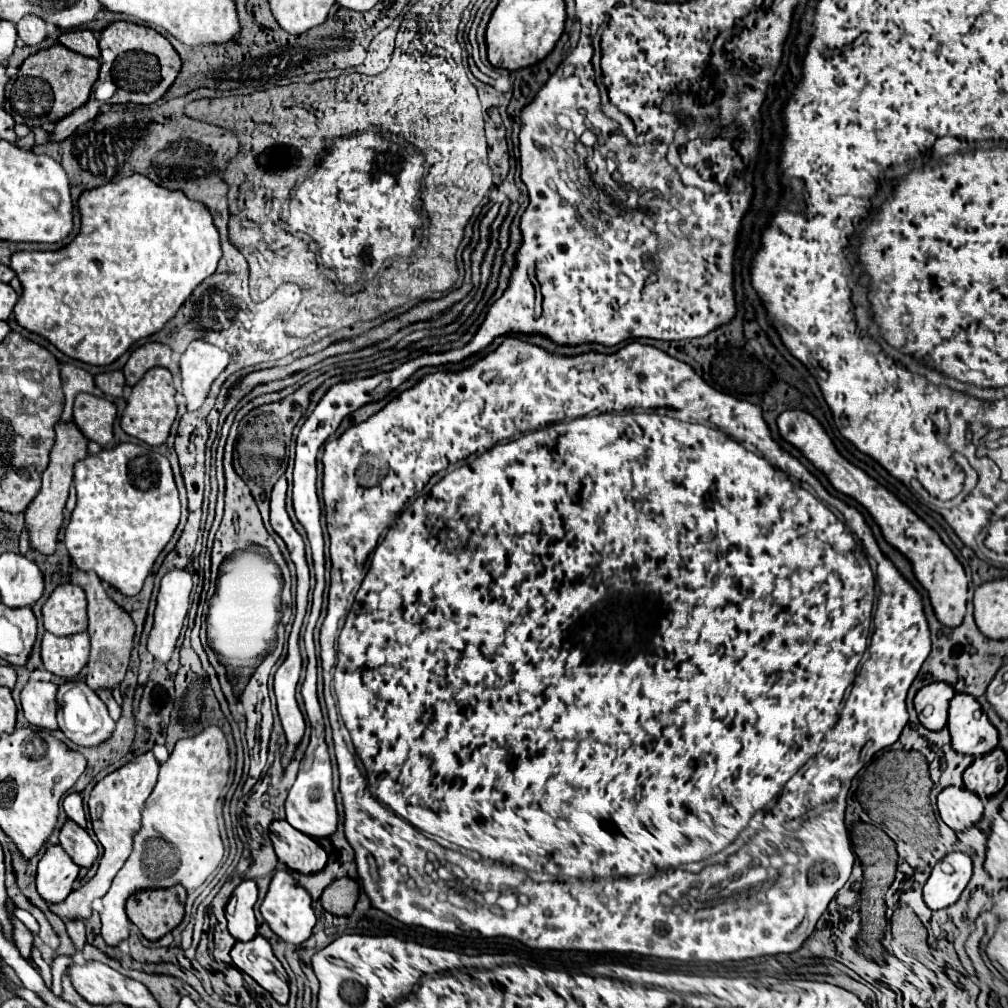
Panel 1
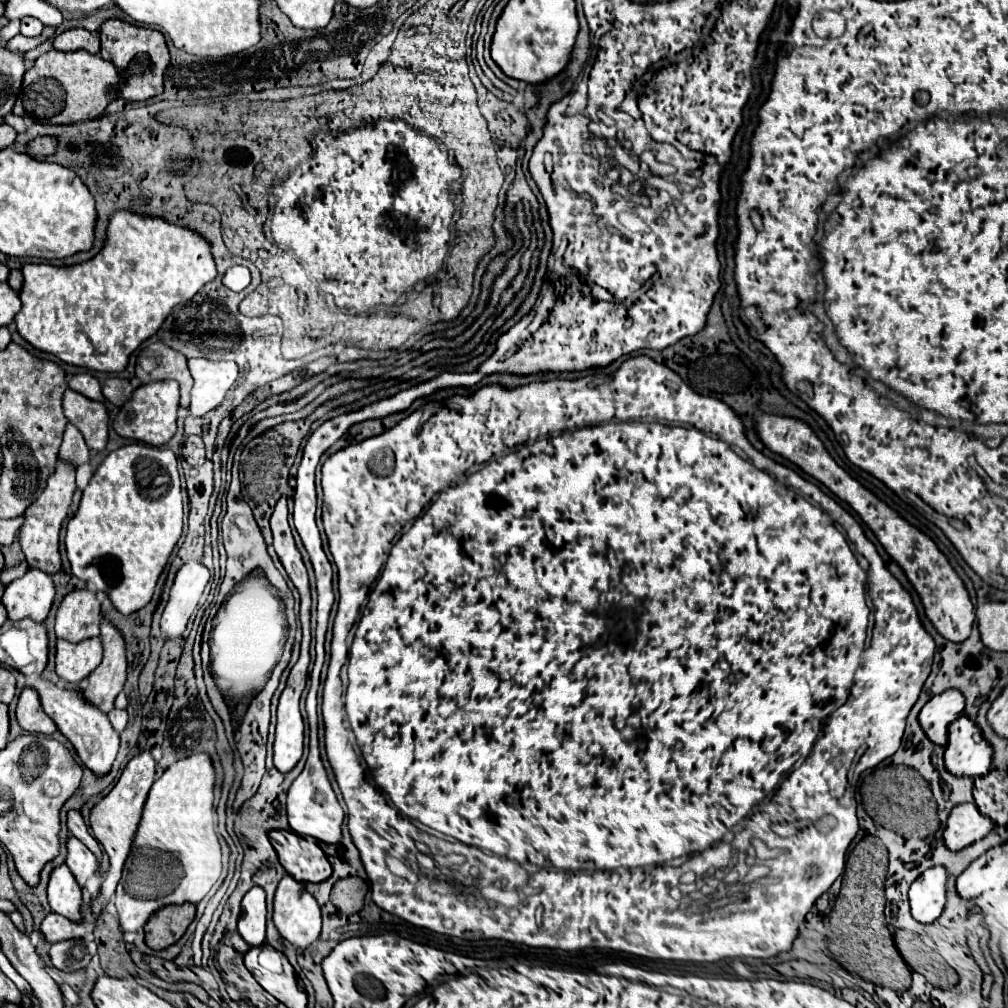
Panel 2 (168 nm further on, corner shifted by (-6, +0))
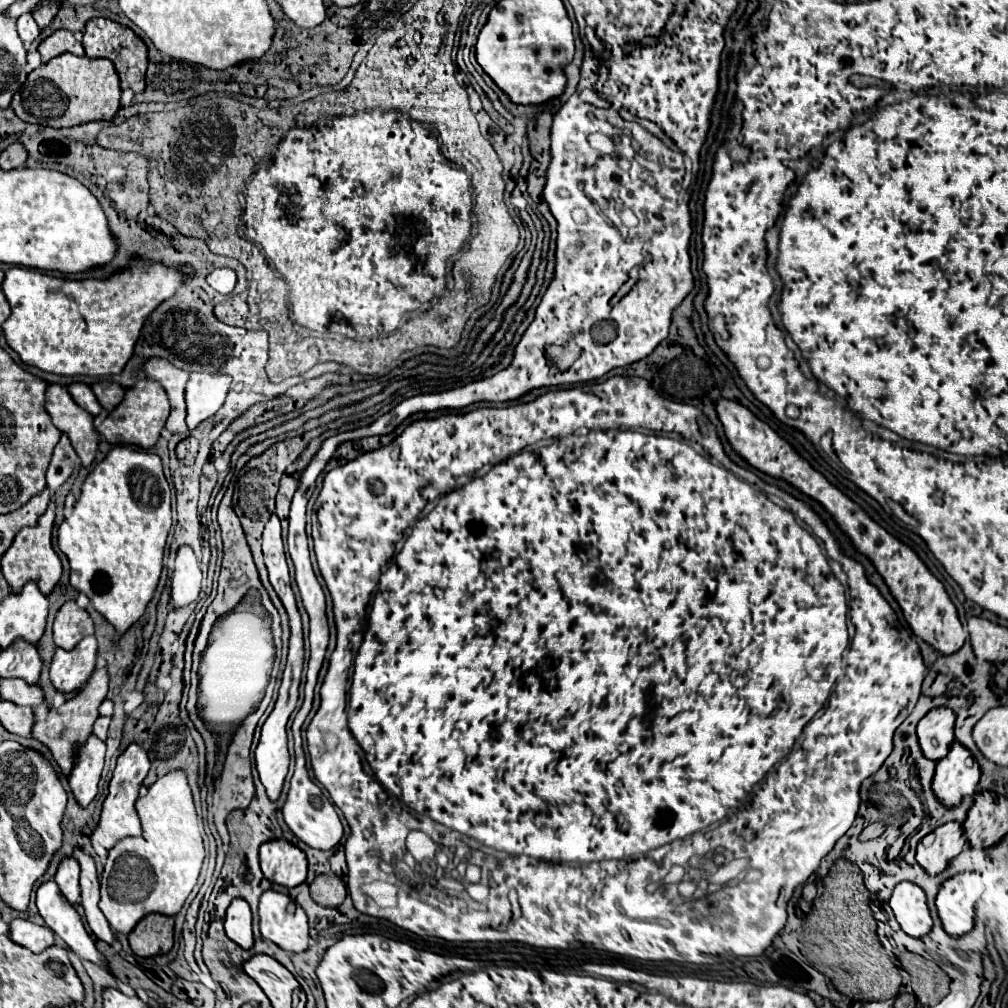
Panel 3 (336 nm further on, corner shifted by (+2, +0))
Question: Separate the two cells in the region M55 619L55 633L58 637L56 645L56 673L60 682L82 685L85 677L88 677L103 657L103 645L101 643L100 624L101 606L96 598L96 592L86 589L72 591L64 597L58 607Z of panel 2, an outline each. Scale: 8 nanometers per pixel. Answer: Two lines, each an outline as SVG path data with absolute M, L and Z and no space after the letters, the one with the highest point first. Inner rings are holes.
M91 588L68 593L57 610L55 633L59 639L80 643L99 637L101 606Z
M99 637L84 639L80 643L71 643L63 639L57 640L56 673L60 682L82 685L103 657L103 645Z

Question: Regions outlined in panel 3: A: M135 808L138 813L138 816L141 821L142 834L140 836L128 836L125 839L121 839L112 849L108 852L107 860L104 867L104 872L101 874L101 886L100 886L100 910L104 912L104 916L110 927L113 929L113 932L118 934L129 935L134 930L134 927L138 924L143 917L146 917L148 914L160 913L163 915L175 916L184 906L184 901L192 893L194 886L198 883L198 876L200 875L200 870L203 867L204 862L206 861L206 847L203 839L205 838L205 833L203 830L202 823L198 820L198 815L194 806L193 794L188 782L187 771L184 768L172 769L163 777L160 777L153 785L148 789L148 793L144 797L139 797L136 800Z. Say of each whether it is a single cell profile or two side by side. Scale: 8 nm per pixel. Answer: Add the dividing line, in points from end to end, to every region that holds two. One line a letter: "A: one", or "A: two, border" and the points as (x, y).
A: one

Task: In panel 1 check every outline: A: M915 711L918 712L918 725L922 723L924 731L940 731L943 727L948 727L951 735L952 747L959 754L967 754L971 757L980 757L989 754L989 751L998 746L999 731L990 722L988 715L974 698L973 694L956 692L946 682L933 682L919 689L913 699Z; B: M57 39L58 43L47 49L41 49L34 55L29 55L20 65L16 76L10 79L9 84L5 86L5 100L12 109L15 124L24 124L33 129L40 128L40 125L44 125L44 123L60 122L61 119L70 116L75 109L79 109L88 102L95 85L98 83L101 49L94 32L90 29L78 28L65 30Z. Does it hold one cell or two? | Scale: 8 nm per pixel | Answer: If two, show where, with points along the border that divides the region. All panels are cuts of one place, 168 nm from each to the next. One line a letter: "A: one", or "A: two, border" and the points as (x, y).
A: two, border (956, 692), (949, 701), (949, 707), (946, 712), (947, 725)
B: two, border (58, 42), (85, 56), (98, 59)

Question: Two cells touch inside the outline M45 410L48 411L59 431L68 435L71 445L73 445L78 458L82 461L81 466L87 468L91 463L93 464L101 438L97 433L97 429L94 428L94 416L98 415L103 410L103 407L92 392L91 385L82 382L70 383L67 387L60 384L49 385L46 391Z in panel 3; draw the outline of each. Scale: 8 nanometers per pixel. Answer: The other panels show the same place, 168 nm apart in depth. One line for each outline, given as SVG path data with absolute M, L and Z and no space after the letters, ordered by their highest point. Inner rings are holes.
M70 383L67 386L68 392L72 395L72 399L74 402L91 413L92 416L98 415L102 410L103 407L98 402L98 398L92 392L91 385L87 385L86 383Z
M49 385L46 391L45 410L60 432L66 433L78 458L84 467L89 467L95 460L100 435L94 428L94 416L72 399L67 387Z

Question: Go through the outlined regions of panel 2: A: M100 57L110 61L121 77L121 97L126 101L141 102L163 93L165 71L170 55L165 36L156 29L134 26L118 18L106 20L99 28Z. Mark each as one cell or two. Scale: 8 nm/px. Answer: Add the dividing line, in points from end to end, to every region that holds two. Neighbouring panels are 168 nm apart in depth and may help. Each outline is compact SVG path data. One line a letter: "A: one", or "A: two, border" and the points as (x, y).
A: one

